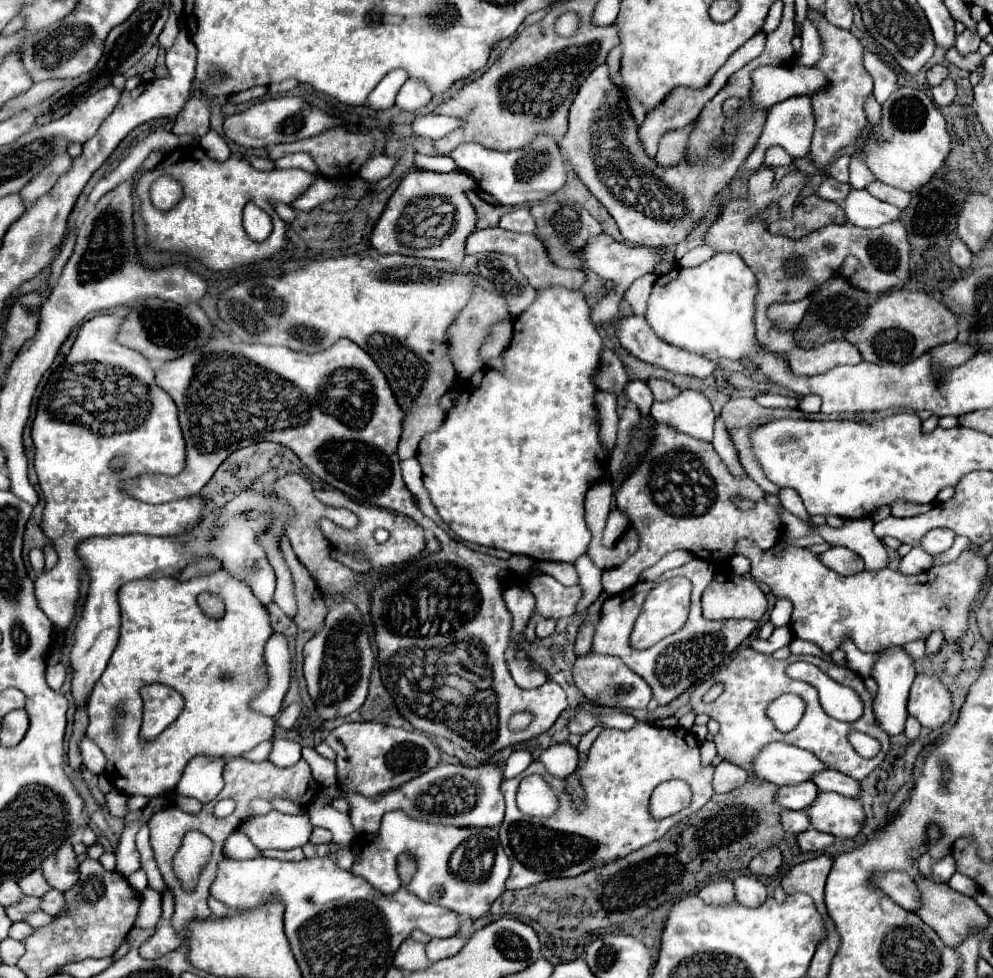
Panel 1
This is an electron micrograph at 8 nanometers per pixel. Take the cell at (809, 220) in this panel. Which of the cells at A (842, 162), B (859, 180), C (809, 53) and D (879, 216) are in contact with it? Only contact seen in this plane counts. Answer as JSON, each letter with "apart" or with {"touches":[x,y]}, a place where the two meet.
{"A":"apart","B":"apart","C":"apart","D":{"touches":[844,212]}}

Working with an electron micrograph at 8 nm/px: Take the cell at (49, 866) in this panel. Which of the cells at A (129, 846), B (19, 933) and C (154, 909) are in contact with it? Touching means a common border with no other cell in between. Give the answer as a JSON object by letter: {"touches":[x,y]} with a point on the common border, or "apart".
{"A":"apart","B":"apart","C":"apart"}

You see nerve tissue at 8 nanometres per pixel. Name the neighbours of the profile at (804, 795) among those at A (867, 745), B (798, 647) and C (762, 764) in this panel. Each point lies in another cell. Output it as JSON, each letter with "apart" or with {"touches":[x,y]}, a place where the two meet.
{"A":"apart","B":"apart","C":{"touches":[795,784]}}

